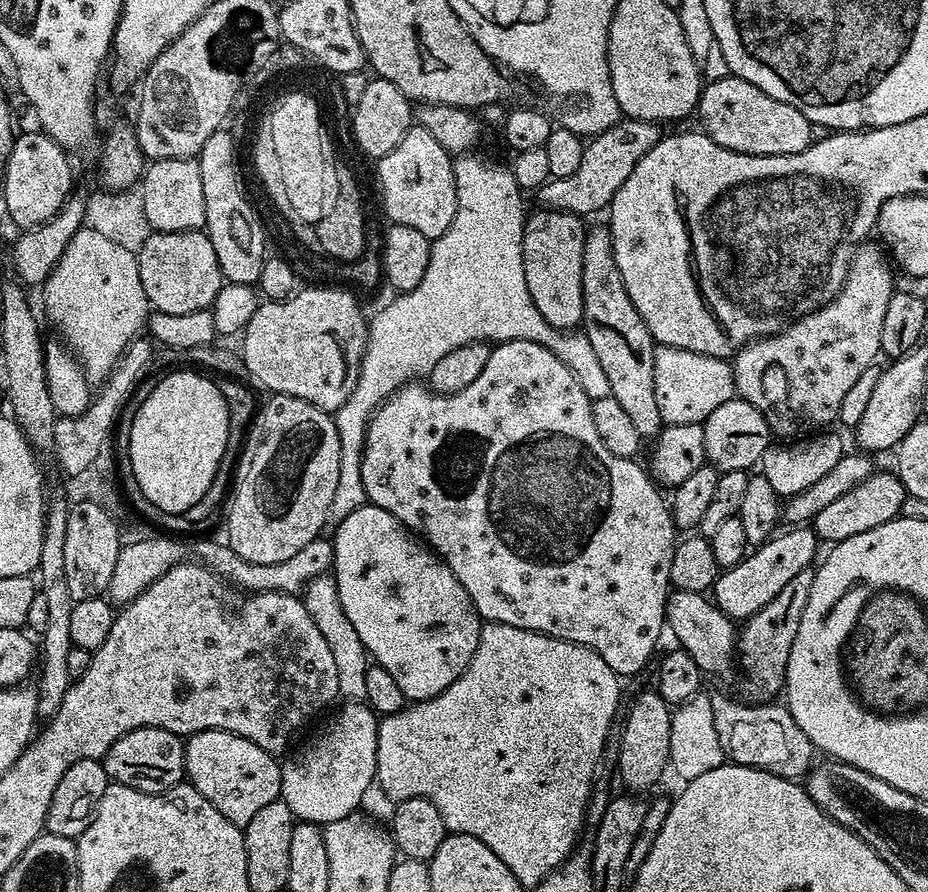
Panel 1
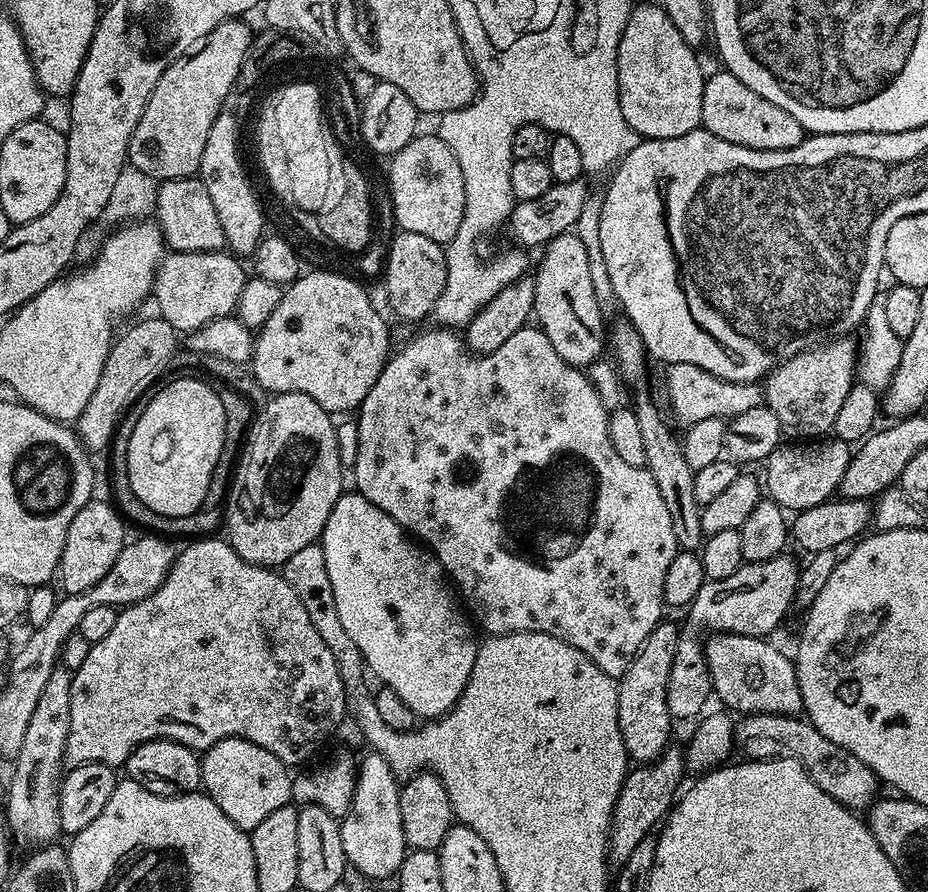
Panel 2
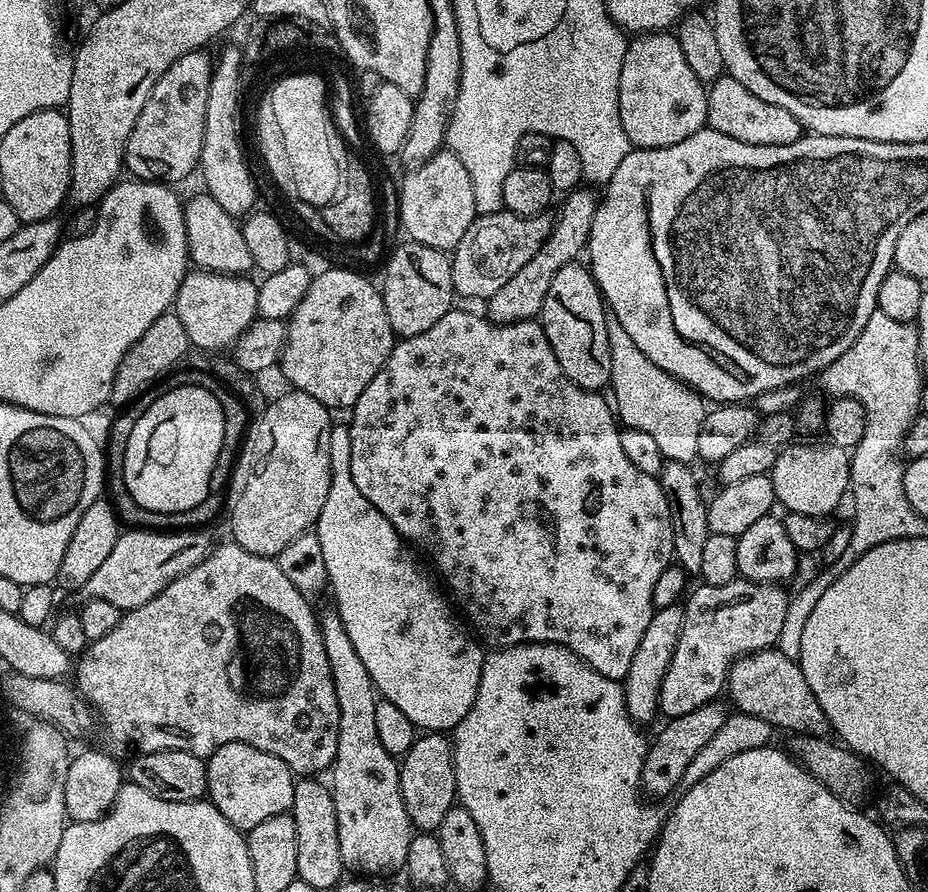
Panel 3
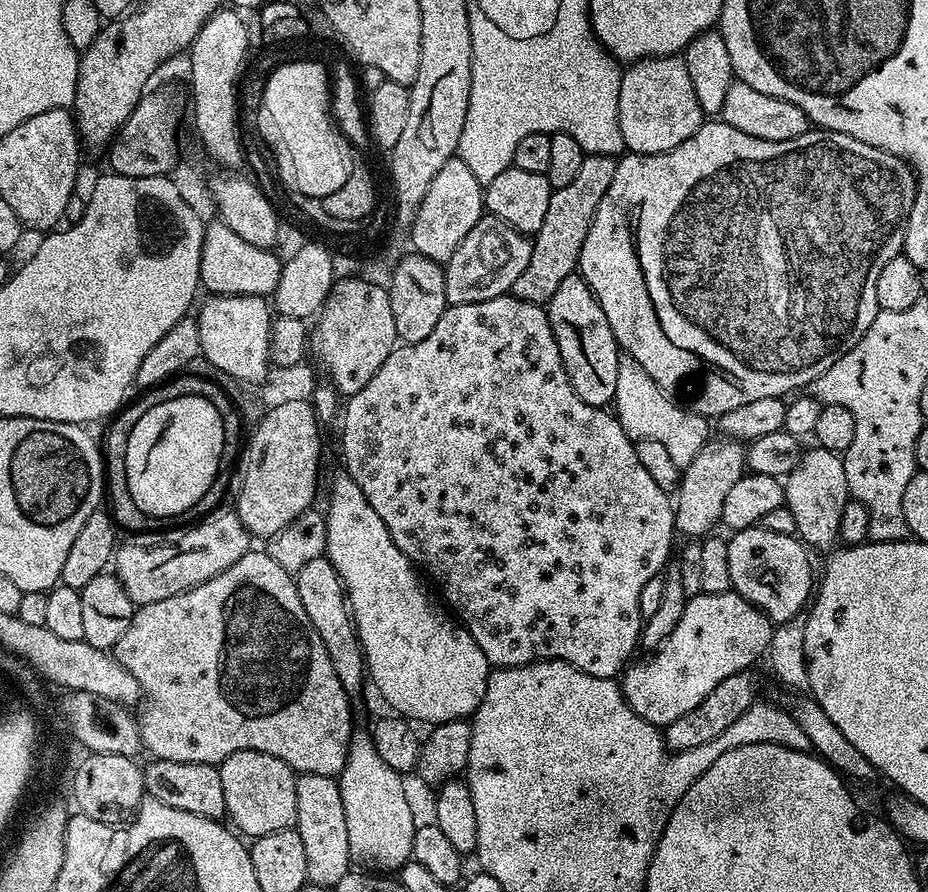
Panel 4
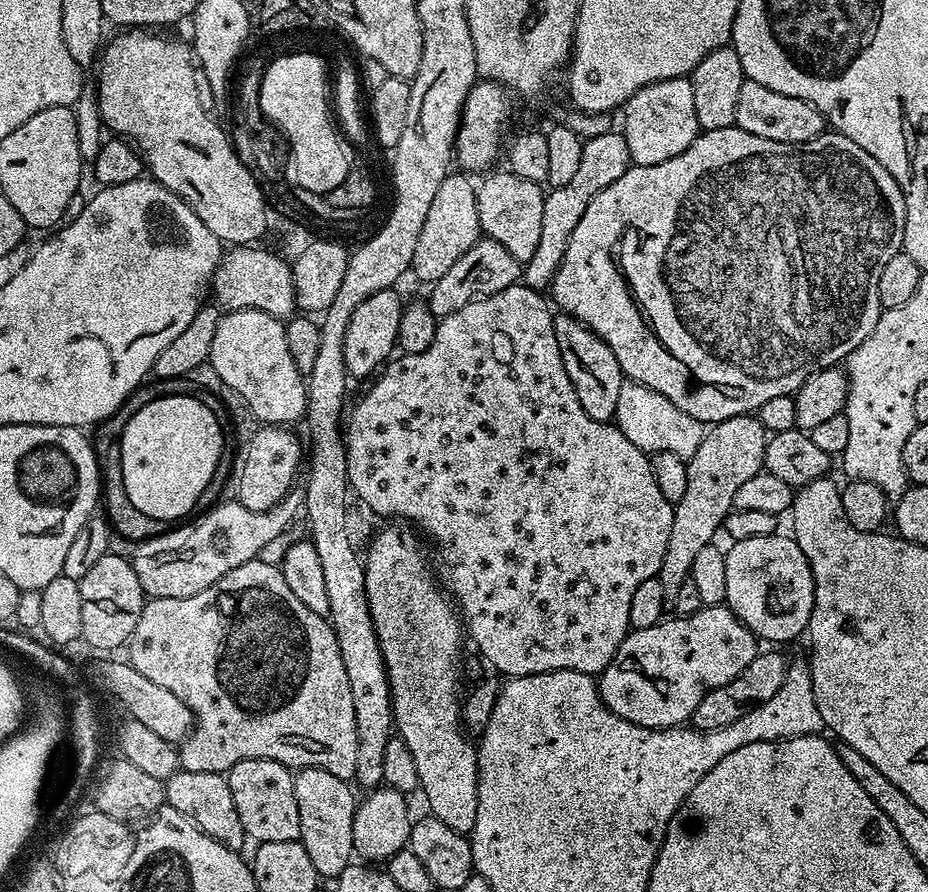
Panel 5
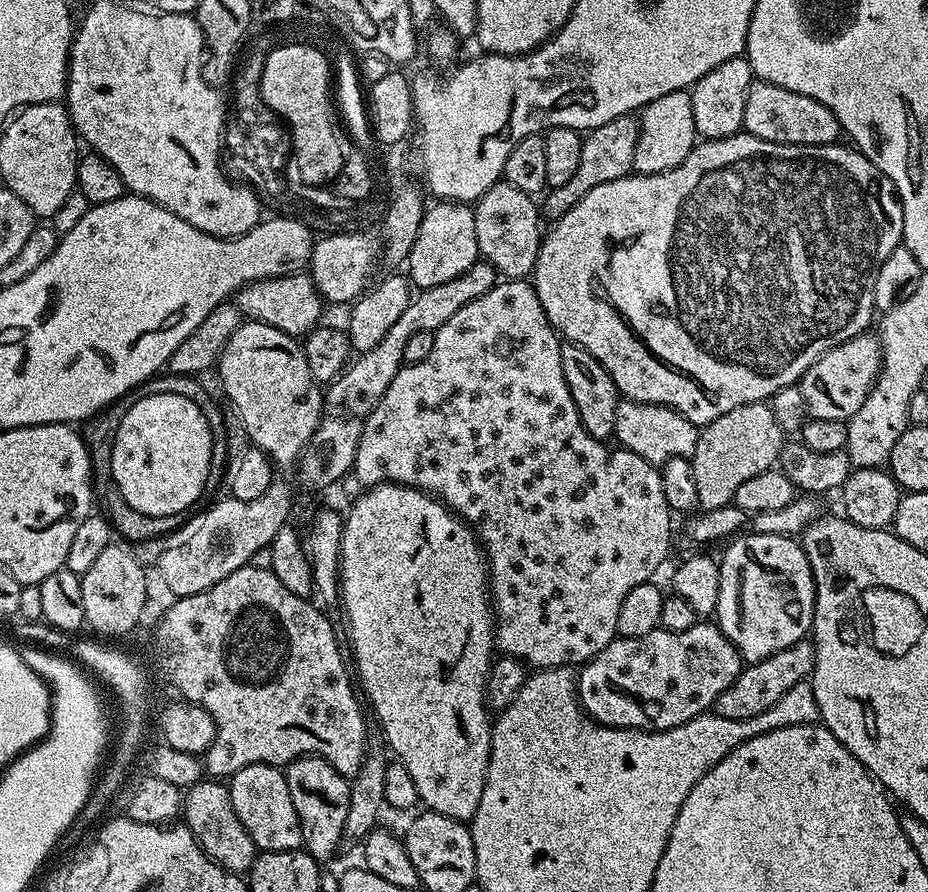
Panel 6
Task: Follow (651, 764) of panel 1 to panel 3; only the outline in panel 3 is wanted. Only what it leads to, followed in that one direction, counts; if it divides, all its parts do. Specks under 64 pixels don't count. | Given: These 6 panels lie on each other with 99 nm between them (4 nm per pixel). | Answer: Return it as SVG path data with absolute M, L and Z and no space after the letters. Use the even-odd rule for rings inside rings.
M684 604L662 606L653 611L650 626L642 634L638 642L634 659L630 661L630 670L626 670L622 681L626 710L637 725L645 726L660 712L660 691L666 678L666 670L670 666L670 658L674 658L674 650L678 650L678 638L682 638L682 622L684 621Z

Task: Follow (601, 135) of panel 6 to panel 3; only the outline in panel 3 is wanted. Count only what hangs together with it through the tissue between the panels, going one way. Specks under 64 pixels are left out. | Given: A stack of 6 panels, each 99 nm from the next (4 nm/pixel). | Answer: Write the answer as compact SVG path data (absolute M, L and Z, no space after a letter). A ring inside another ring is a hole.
M581 186L572 189L563 197L564 209L560 213L555 213L552 221L552 232L538 246L538 254L498 290L498 294L489 296L486 301L486 315L493 324L513 324L518 320L530 320L539 317L542 310L542 302L546 302L546 290L550 290L550 282L554 282L554 274L562 270L562 266L573 263L576 256L585 251L588 247L588 235L592 229L592 215L596 212L598 203L597 193L592 193L593 189L588 186Z

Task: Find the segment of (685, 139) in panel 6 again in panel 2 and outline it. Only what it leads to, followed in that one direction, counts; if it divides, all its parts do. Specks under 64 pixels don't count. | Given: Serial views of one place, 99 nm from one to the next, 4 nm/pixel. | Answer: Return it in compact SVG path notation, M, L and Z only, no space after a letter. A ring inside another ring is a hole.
M659 3L636 4L628 15L626 30L622 30L622 38L618 42L618 90L622 118L630 122L637 137L645 140L661 140L662 138L678 138L682 134L690 134L701 127L702 90L706 72L700 69L697 49L692 48L678 34L674 22L670 22L670 14Z

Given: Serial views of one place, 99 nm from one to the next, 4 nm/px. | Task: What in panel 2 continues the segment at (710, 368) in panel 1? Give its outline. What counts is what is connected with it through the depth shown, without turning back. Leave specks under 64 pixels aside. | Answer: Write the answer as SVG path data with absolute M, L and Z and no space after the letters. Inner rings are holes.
M669 364L665 372L668 372L664 376L664 384L668 387L668 404L684 426L702 422L702 418L718 418L727 422L738 414L746 414L746 410L754 410L764 404L764 389L759 383L726 382L689 364Z

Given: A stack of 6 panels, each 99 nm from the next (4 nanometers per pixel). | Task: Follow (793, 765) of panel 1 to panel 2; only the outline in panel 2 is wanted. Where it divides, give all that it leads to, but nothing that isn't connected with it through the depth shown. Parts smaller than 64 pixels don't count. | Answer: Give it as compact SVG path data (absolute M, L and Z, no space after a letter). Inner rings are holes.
M747 715L735 725L735 743L746 754L747 759L773 760L783 758L798 761L815 785L825 790L844 807L853 810L865 809L879 795L880 781L860 758L842 750L830 742L807 719L800 716Z

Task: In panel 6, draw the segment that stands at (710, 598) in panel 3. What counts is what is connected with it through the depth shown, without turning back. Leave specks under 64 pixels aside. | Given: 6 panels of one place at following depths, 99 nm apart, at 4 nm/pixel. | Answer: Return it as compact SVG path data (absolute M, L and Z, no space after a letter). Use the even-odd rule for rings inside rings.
M698 622L681 632L659 627L645 636L620 636L583 665L578 672L578 699L581 708L605 728L661 732L709 711L718 694L738 678L741 667L739 650L715 623Z

